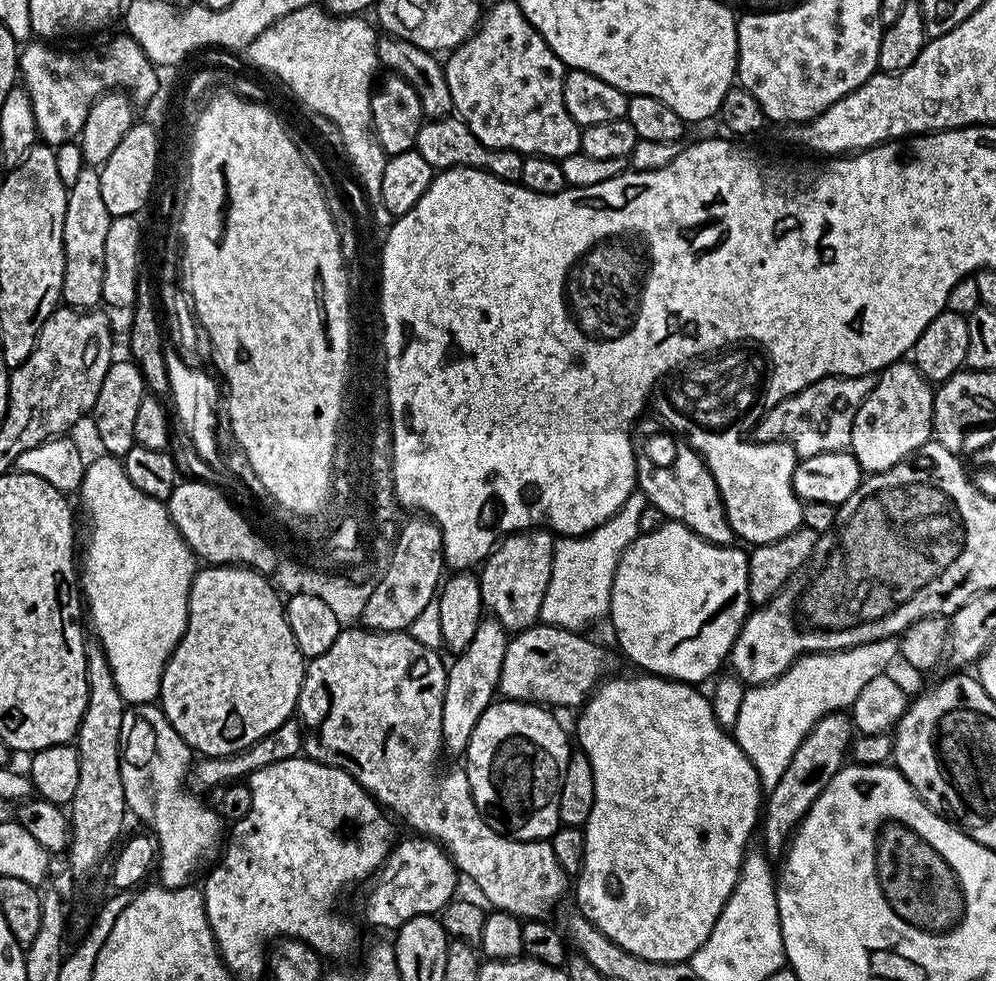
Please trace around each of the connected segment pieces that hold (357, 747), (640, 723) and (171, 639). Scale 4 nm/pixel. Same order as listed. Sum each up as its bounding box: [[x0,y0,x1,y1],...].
[[298,626,570,921],[574,674,762,964],[78,454,198,705]]

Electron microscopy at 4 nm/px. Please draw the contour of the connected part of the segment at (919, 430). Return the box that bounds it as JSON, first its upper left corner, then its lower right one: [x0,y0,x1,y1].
[850,362,934,474]

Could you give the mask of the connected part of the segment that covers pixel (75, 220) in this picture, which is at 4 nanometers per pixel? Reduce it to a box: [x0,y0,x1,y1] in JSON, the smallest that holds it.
[62,166,113,310]

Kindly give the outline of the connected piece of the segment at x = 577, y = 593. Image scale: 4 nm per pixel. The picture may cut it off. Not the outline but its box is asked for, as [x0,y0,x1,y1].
[540,490,649,631]

